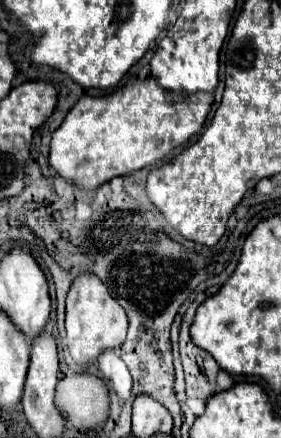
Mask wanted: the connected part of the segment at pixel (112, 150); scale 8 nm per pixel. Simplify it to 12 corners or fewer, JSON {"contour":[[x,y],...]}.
{"contour":[[153,76],[83,96],[49,162],[95,190],[183,146],[213,94]]}

